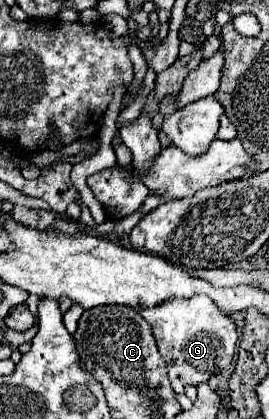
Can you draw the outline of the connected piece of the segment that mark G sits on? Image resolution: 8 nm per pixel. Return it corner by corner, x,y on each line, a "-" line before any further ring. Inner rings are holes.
193,296
186,301
168,299
158,307
140,311
140,315
152,325
160,355
168,365
168,379
176,393
182,393
186,385
208,381
212,375
220,373
232,363
238,339
236,325
206,296

